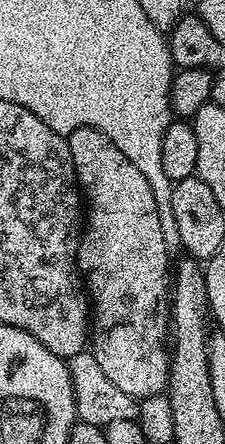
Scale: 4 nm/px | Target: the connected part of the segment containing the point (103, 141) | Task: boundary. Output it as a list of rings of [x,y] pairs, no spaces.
[[[82,128],[66,137],[69,154],[73,154],[75,178],[85,201],[85,227],[79,237],[77,267],[85,281],[93,305],[93,335],[89,344],[105,377],[114,386],[137,401],[158,396],[166,389],[171,369],[169,355],[169,259],[165,252],[157,202],[145,174],[113,146],[101,130]]]

